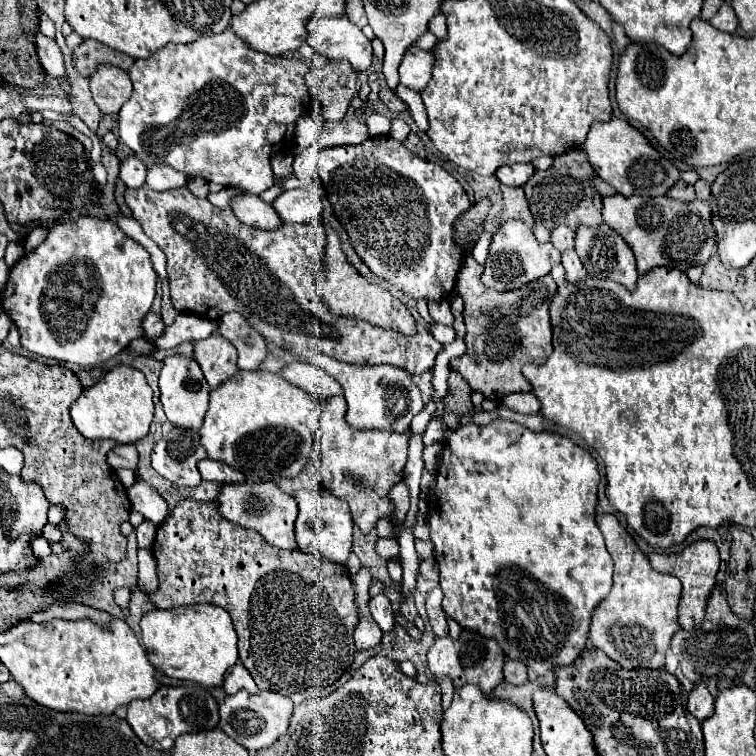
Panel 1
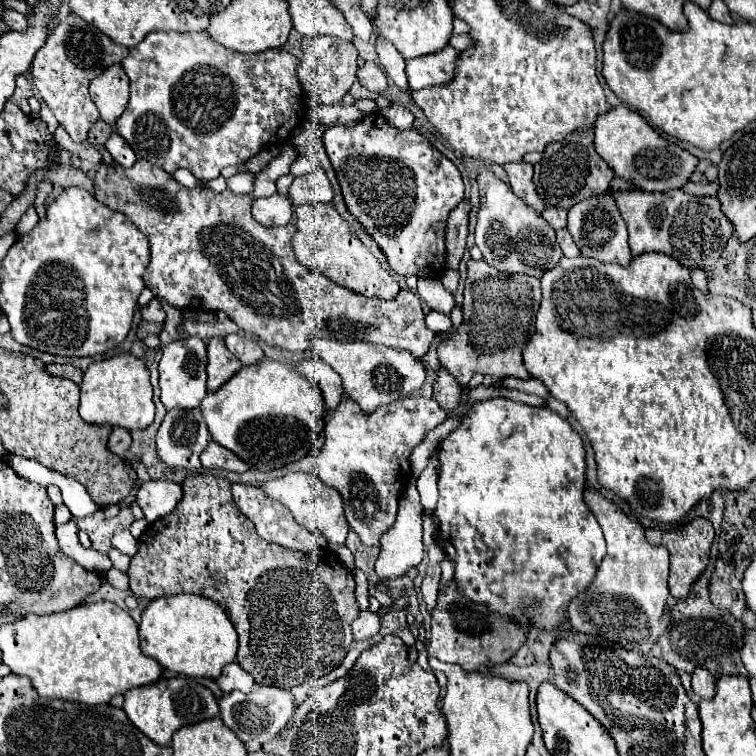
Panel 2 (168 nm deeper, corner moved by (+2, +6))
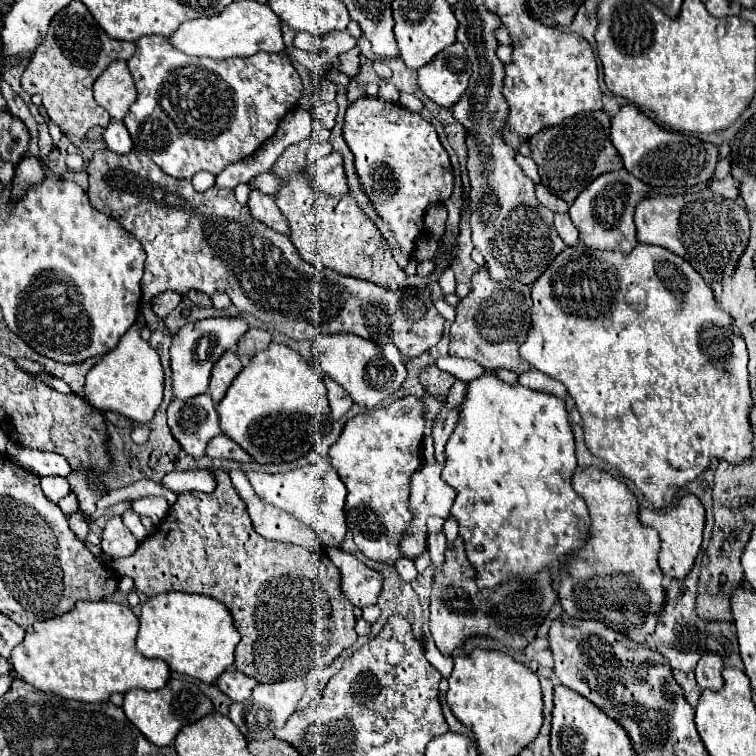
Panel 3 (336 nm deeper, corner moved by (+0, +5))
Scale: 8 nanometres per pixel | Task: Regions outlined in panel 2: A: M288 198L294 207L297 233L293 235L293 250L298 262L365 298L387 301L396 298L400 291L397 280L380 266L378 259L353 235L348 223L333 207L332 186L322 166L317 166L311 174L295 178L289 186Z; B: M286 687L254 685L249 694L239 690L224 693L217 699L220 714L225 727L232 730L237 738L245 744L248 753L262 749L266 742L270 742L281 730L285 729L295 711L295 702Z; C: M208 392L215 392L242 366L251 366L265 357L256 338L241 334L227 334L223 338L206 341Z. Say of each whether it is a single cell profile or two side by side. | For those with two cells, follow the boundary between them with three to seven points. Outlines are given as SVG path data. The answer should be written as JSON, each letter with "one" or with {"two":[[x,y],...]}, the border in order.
{"A":{"two":[[331,203],[306,203],[294,207]]},"B":"one","C":{"two":[[224,339],[226,347],[242,365]]}}

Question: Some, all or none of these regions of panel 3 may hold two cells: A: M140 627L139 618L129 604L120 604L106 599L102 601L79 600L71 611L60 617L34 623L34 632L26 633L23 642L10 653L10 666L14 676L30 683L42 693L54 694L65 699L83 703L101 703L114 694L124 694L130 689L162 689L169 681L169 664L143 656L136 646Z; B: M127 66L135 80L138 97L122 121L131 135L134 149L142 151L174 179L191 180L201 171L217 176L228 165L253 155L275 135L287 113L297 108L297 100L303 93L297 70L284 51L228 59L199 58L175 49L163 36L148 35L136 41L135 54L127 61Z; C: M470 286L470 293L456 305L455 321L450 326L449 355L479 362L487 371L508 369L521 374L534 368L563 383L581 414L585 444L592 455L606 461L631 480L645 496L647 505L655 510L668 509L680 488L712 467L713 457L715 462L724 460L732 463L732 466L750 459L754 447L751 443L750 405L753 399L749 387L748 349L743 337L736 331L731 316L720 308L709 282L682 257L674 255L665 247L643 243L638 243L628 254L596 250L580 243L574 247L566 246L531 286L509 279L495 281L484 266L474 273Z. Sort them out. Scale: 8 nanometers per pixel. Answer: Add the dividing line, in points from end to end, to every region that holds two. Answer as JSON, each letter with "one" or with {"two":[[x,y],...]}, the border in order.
{"A":"one","B":"one","C":{"two":[[531,286],[530,326],[518,350],[520,356],[532,367]]}}

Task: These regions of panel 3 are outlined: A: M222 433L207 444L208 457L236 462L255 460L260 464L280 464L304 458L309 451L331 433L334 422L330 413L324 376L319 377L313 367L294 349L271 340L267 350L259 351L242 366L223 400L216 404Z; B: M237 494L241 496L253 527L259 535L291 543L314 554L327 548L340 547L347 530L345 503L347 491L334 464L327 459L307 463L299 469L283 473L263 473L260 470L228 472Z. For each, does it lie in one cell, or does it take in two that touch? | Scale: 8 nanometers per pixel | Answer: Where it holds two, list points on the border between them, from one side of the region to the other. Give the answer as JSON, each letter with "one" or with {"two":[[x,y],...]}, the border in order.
{"A":{"two":[[222,432],[232,438],[252,459]]},"B":{"two":[[246,472],[252,489],[261,498],[304,522],[317,536],[323,548]]}}

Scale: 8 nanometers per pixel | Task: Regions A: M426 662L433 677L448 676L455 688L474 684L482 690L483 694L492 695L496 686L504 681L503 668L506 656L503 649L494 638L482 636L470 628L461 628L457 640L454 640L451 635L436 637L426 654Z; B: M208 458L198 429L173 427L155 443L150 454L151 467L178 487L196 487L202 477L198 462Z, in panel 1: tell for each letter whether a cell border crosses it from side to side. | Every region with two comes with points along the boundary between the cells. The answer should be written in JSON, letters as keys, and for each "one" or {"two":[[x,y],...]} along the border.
{"A":"one","B":"one"}

